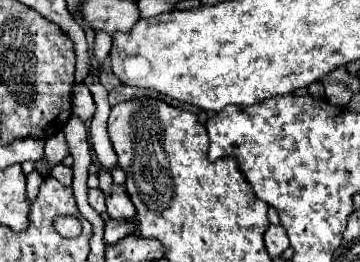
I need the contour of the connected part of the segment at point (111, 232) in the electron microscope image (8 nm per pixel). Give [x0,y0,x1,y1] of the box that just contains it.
[104,219,134,243]

